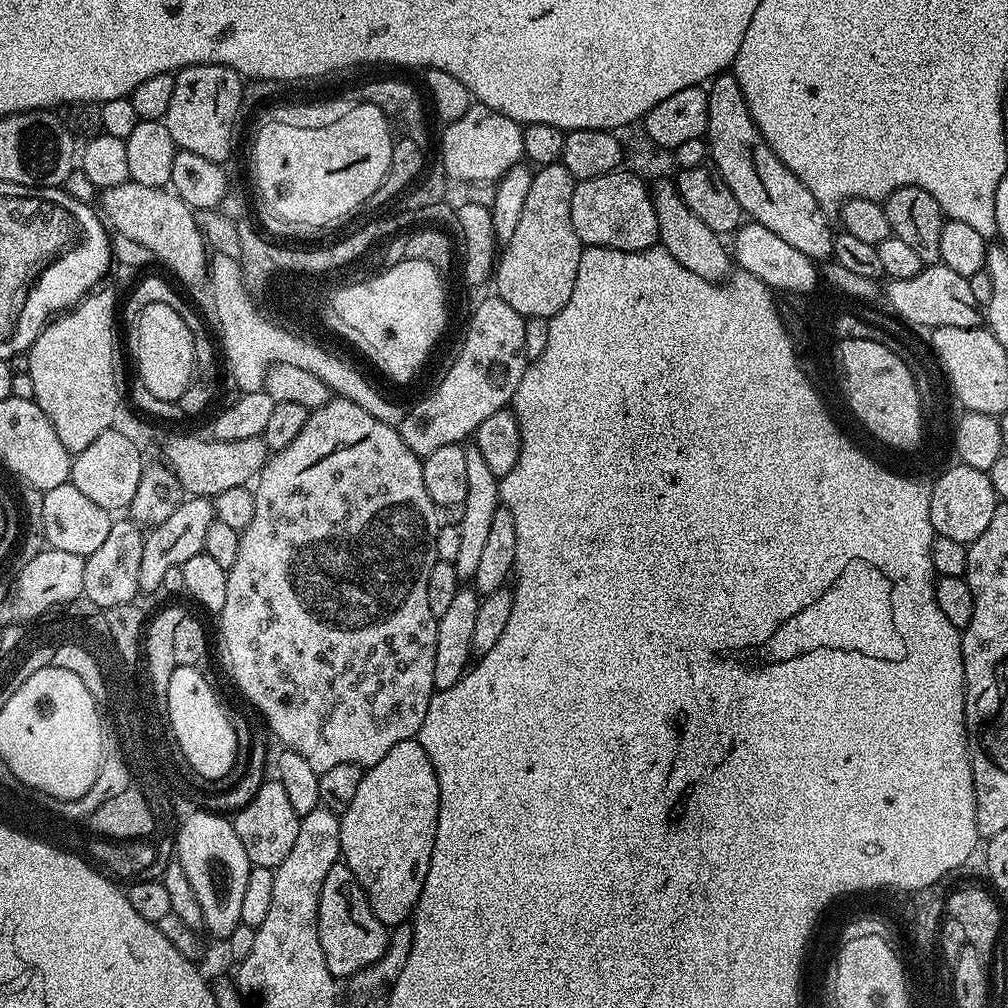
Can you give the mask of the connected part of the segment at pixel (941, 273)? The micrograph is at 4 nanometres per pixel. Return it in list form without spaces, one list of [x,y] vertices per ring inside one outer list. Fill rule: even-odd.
[[[945,264],[927,265],[914,278],[888,280],[886,284],[886,300],[893,313],[901,321],[909,325],[921,324],[927,330],[945,328],[946,326],[966,326],[978,328],[982,324],[982,305],[970,291],[968,277],[950,270]]]

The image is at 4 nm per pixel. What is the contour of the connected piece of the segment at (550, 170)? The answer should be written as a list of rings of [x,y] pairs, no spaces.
[[[562,162],[537,167],[514,238],[506,242],[508,249],[499,253],[494,269],[495,295],[525,318],[556,316],[570,302],[570,294],[574,294],[574,278],[578,278],[578,258],[582,251],[578,234],[574,234],[574,222],[570,222],[570,198],[576,181]]]

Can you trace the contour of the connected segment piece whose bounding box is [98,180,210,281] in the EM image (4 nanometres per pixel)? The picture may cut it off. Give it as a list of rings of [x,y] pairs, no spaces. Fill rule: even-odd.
[[[129,180],[127,184],[110,186],[98,196],[98,204],[111,225],[119,235],[146,246],[157,261],[161,260],[180,280],[203,281],[208,275],[210,248],[204,235],[198,230],[196,213],[182,198],[167,187],[142,186]]]

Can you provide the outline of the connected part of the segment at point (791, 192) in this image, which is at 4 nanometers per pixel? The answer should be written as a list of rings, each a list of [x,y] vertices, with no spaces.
[[[721,74],[711,81],[708,93],[708,130],[706,139],[711,163],[722,174],[726,186],[734,190],[741,213],[748,212],[753,221],[778,234],[787,245],[794,246],[815,262],[832,256],[834,228],[828,225],[829,213],[806,190],[802,181],[774,154],[758,130],[744,101],[735,75]]]

